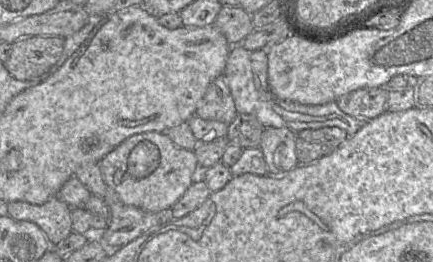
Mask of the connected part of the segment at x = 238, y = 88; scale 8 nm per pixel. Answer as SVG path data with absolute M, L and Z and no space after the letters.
M241 44L231 45L224 77L231 91L237 113L254 115L264 128L289 128L297 133L305 129L335 126L345 130L349 138L372 120L347 115L335 102L303 105L278 98L271 92L268 85L268 56L267 50L264 49L249 51Z

